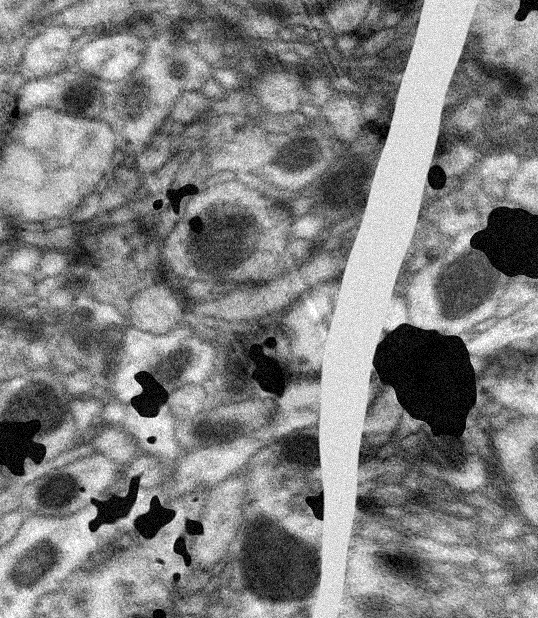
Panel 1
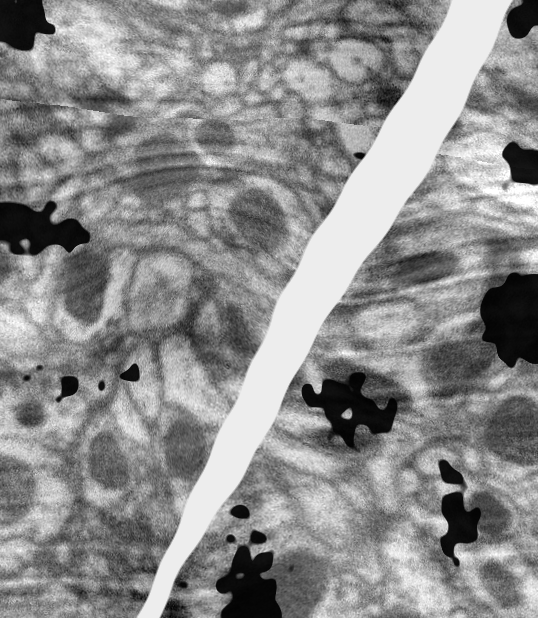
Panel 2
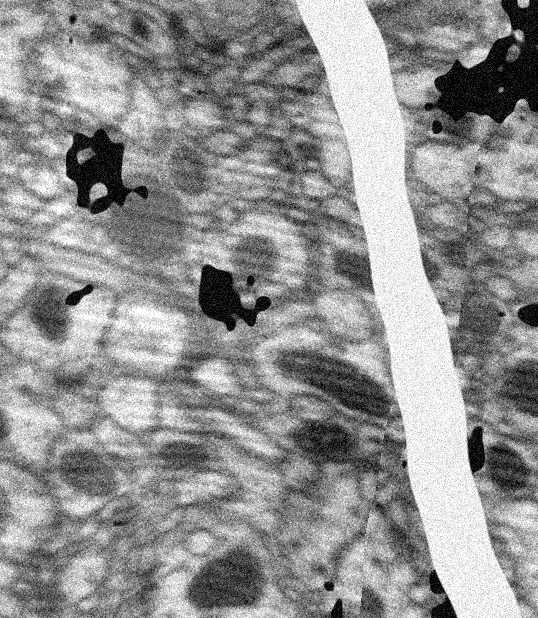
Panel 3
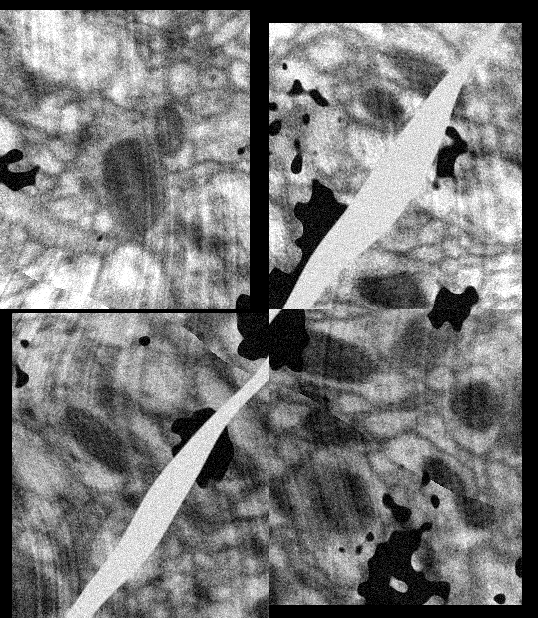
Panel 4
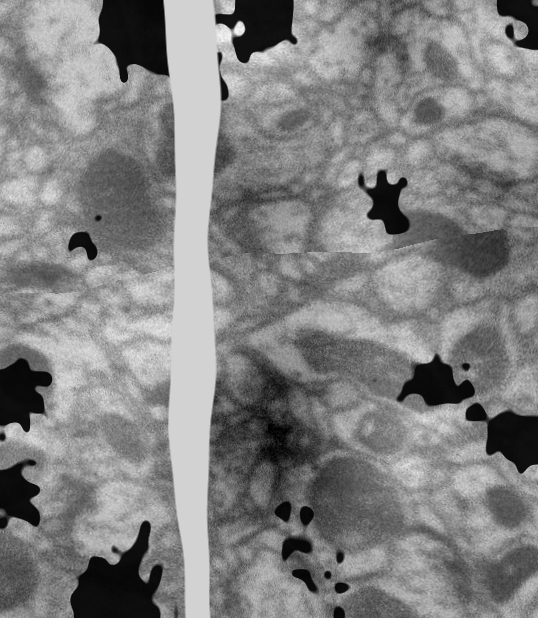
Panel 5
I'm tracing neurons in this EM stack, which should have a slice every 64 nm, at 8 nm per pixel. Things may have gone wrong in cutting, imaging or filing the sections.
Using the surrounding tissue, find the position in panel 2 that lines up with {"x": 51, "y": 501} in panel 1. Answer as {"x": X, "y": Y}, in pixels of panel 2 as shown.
{"x": 490, "y": 522}

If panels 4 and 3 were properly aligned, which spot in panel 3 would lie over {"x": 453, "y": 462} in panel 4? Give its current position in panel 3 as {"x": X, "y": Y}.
{"x": 516, "y": 444}

